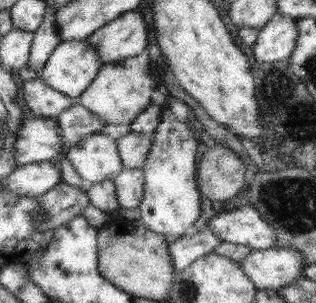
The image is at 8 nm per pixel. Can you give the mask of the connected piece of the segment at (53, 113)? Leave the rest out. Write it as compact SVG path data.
M40 79L24 82L20 90L26 106L40 117L56 119L60 112L78 103L78 98L60 92Z

